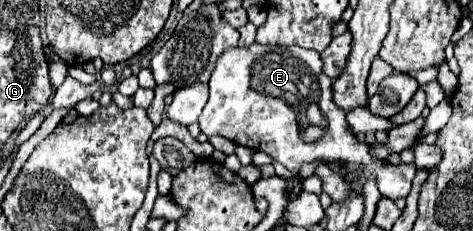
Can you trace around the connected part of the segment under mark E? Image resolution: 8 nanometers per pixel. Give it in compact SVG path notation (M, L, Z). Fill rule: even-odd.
M258 43L234 47L218 59L208 85L210 97L198 119L202 133L208 137L222 135L236 145L264 151L288 171L300 169L304 163L336 163L342 175L360 173L356 177L360 187L374 177L382 197L392 201L408 197L418 171L416 165L392 165L376 157L368 143L356 139L346 113L332 101L332 79L324 75L318 51Z

